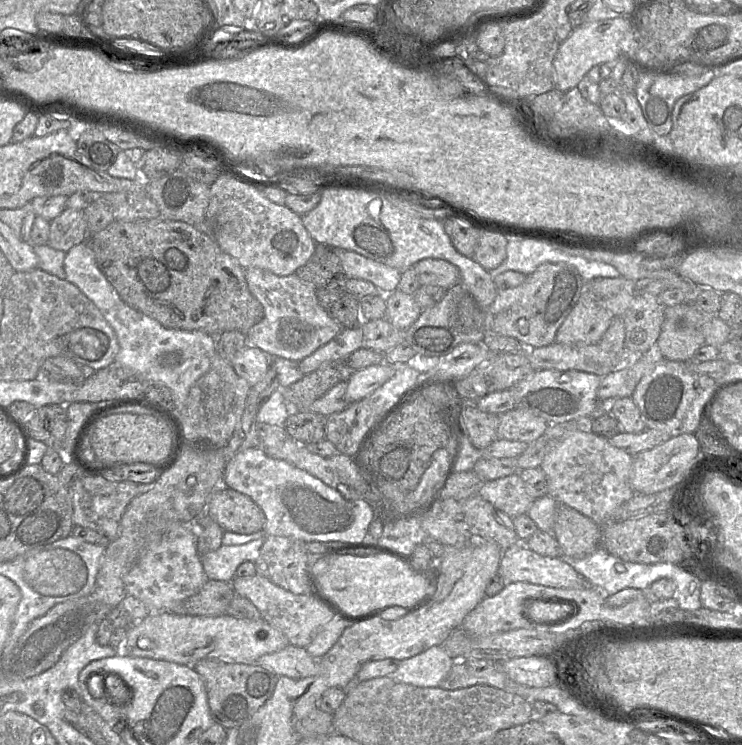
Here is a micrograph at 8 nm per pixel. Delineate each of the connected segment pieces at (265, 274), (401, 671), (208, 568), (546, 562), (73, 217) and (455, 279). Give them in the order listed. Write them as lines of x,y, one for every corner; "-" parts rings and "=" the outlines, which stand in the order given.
261,268
244,269
248,288
263,307
262,319
246,334
250,345
271,357
300,362
341,331
341,325
331,318
319,304
316,287
303,281
295,273
277,276
=
433,646
401,660
398,668
387,677
417,687
439,687
455,662
442,646
=
264,538
240,545
222,545
218,550
201,553
200,559
209,580
231,582
238,566
245,561
255,562
=
515,543
503,551
498,574
506,583
527,582
550,588
580,589
586,587
587,581
570,564
566,558
541,556
530,550
525,543
=
66,207
50,221
48,245
56,250
69,251
73,246
86,241
88,228
84,210
=
425,258
414,266
421,285
435,285
445,290
460,283
460,272
450,262
442,259

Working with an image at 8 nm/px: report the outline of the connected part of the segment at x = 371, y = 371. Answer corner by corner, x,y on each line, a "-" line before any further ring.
381,363
355,370
347,383
346,397
349,403
368,398
394,374
394,365

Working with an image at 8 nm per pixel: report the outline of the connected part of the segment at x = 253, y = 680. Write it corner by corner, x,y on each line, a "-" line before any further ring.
203,659
193,666
204,681
209,709
214,722
225,729
238,728
273,695
278,675
256,664

